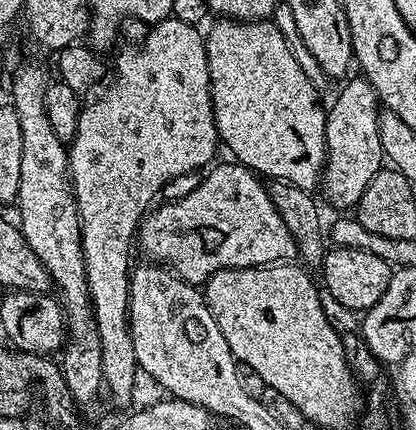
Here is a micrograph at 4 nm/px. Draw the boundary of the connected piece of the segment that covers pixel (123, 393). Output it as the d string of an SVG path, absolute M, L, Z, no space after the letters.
M170 16L154 24L148 31L150 33L142 39L141 46L133 45L114 59L113 78L109 86L94 101L86 100L82 104L79 127L67 145L69 180L81 220L89 304L93 306L93 318L101 340L103 385L114 407L125 410L130 408L128 405L133 401L133 384L139 378L135 347L129 334L129 248L132 245L134 248L141 223L154 202L160 198L163 186L175 179L175 175L204 170L219 150L205 37L200 33L202 30Z

